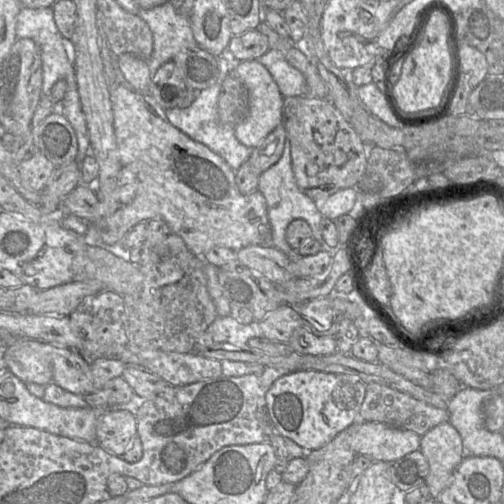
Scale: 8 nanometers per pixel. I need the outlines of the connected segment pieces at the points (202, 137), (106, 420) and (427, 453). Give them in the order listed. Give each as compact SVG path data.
M216 82L211 87L199 91L198 96L189 107L167 109L165 110L165 115L174 127L194 141L206 145L214 153L221 156L236 171L248 159L253 148L247 147L238 141L234 133L235 126L220 122L218 116L218 98L221 85L222 83Z
M109 409L96 424L96 443L108 452L122 456L137 435L137 420L127 409Z
M449 421L440 423L421 436L420 450L429 464L425 484L430 498L438 499L463 459L461 436Z

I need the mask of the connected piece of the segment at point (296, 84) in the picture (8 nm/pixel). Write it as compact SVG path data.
M270 49L256 60L270 72L283 98L307 95L305 77L290 65L279 51Z

